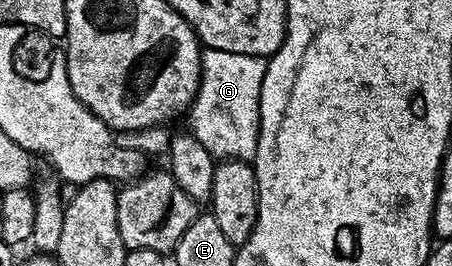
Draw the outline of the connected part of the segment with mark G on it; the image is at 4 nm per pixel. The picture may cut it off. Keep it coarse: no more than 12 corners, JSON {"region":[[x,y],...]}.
{"region":[[203,50],[188,131],[253,160],[264,55]]}

